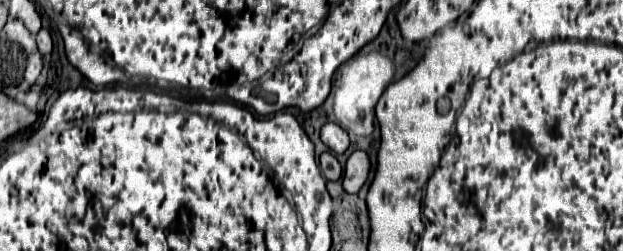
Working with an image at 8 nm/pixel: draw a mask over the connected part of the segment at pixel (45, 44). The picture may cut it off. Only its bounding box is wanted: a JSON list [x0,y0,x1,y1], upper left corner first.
[36,30,52,54]

